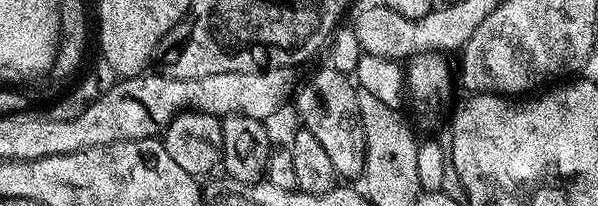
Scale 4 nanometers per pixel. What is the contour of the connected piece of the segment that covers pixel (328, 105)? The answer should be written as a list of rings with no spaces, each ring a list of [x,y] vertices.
[[[328,66],[318,71],[297,91],[295,100],[298,110],[305,122],[305,129],[321,142],[326,154],[333,163],[337,177],[348,179],[345,181],[361,179],[365,170],[367,142],[363,126],[362,114],[357,100],[357,87],[345,74],[334,66]]]

